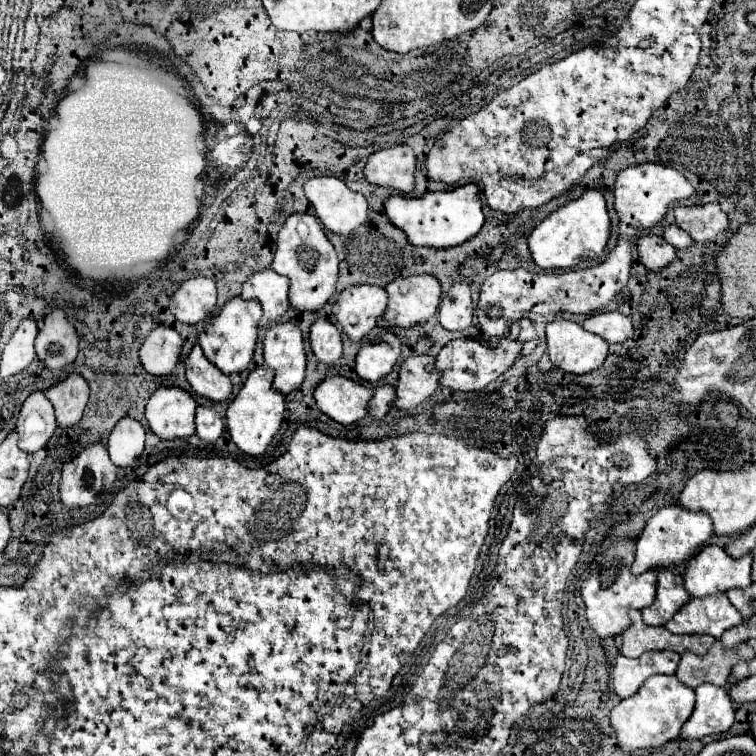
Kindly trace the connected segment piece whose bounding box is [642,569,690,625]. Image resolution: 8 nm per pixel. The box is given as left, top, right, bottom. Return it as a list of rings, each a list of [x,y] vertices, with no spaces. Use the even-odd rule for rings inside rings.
[[[670,569],[658,571],[658,591],[652,605],[642,609],[642,617],[646,625],[664,625],[674,617],[674,613],[690,599],[684,589],[684,581],[680,575],[674,575]]]

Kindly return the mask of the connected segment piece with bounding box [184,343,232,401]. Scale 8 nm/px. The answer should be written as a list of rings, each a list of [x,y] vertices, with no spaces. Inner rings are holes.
[[[196,343],[190,351],[190,355],[184,361],[186,365],[186,379],[192,385],[192,389],[210,399],[210,401],[226,401],[232,393],[232,381],[228,375],[220,373],[202,353],[202,347]]]

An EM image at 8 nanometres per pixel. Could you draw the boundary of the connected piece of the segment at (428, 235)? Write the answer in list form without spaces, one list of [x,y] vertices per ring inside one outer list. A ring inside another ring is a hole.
[[[474,183],[450,189],[450,191],[440,191],[440,193],[424,193],[422,197],[402,197],[402,195],[390,195],[384,201],[384,209],[388,219],[400,227],[412,245],[428,245],[436,249],[444,247],[454,247],[470,237],[474,237],[482,223],[484,223],[484,213],[482,213],[482,203],[478,195],[478,187]]]

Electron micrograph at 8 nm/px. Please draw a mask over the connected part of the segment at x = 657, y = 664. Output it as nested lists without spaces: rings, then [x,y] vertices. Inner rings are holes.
[[[648,651],[638,659],[628,659],[624,655],[616,657],[612,671],[612,683],[618,697],[632,697],[640,685],[656,673],[674,675],[680,663],[680,655],[674,651]]]

